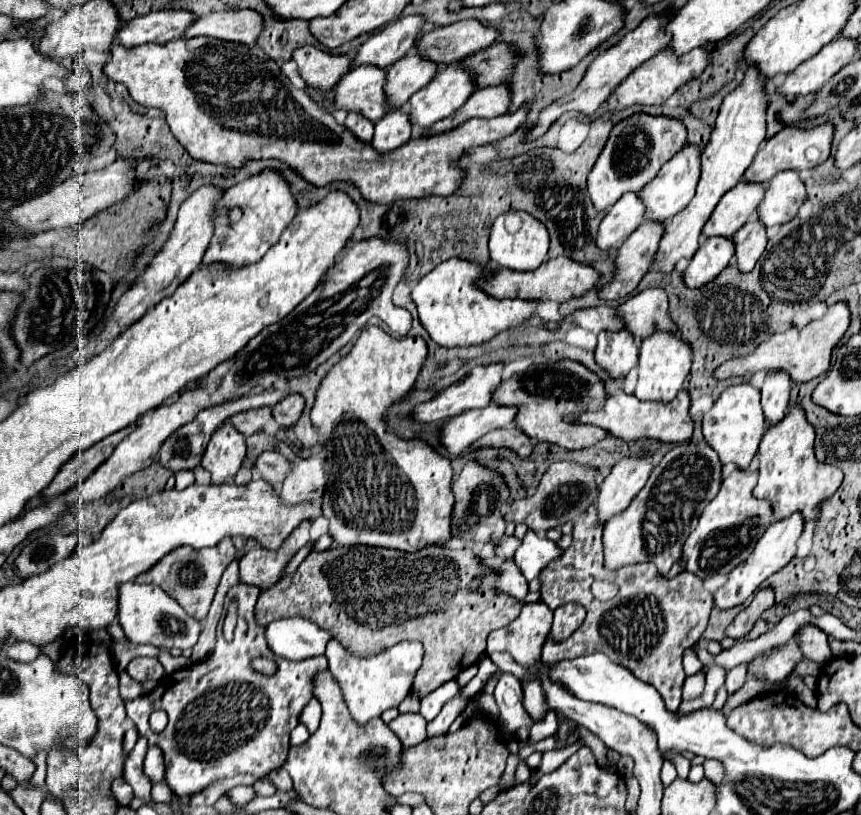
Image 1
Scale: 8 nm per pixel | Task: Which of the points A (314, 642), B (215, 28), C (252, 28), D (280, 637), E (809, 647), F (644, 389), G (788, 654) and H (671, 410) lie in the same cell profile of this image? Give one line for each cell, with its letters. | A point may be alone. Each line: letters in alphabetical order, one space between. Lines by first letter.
A D
B C
E
F
G
H

